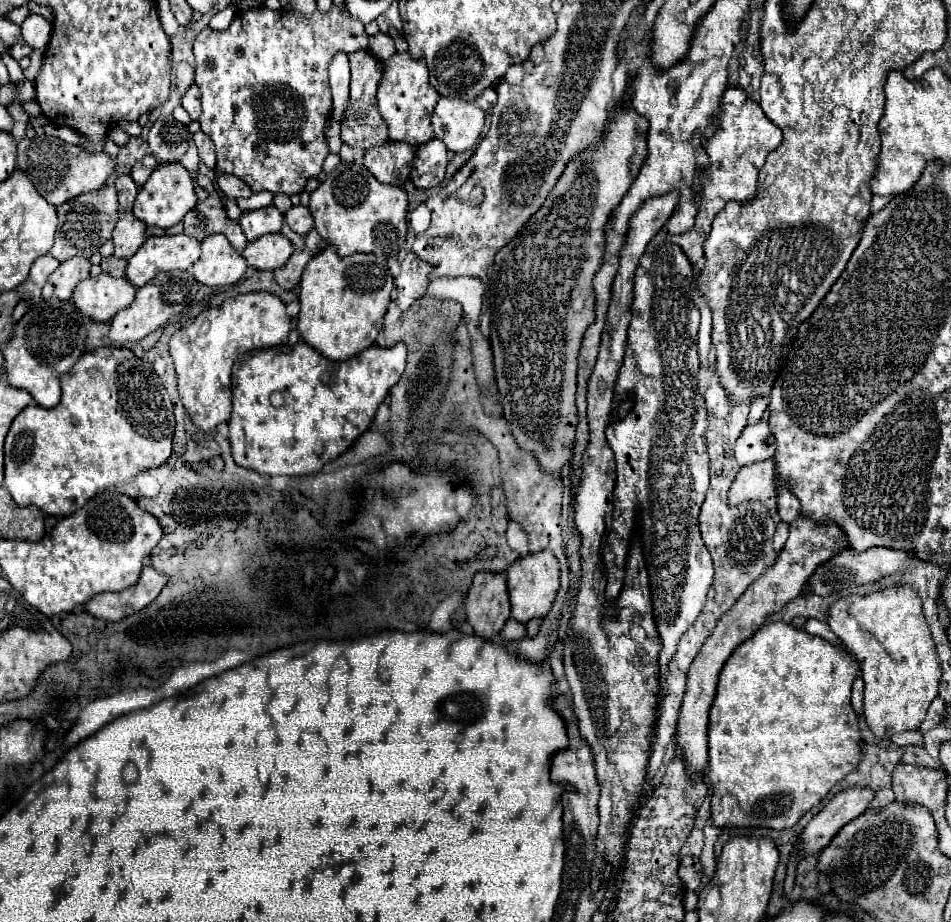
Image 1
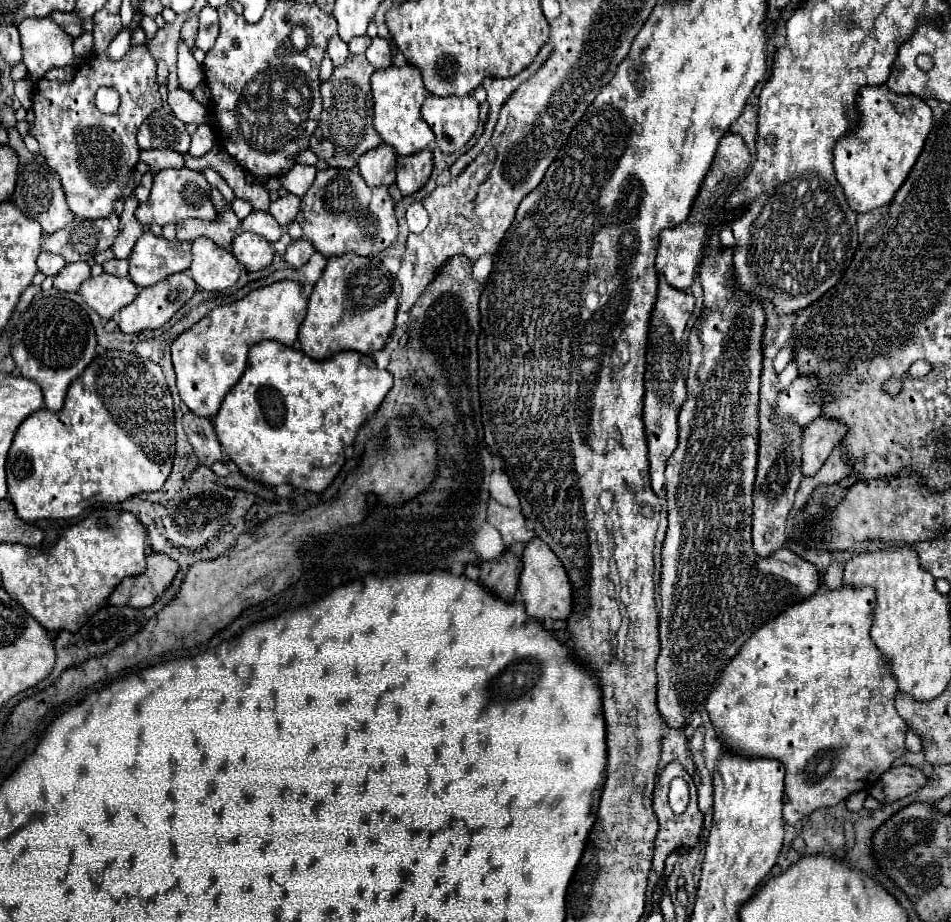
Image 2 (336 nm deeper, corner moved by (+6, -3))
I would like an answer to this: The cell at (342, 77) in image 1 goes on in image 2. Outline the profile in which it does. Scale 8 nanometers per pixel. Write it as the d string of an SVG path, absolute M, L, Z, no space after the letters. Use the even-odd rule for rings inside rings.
M334 35L334 37L330 39L330 43L328 43L328 55L330 55L334 67L342 65L342 63L346 61L346 57L350 55L350 51L348 51L348 43L344 43L338 35Z

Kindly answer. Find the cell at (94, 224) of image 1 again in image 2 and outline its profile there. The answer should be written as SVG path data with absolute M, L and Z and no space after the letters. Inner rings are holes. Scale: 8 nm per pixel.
M118 215L106 219L74 219L62 231L44 237L42 249L58 253L66 263L90 261L96 253L108 249L118 235Z

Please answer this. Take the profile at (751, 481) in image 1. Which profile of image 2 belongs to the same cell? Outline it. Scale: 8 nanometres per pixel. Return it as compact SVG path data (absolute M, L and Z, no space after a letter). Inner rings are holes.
M818 417L806 425L802 435L802 475L816 475L844 435L846 427L826 417Z

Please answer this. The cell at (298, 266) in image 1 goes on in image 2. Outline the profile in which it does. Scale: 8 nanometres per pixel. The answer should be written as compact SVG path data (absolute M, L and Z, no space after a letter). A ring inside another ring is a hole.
M302 237L302 239L292 241L292 243L288 245L286 255L284 255L284 261L286 261L288 267L292 267L292 269L300 269L300 267L304 267L304 265L308 263L308 259L310 259L312 253L314 253L312 243L310 243L306 237Z

